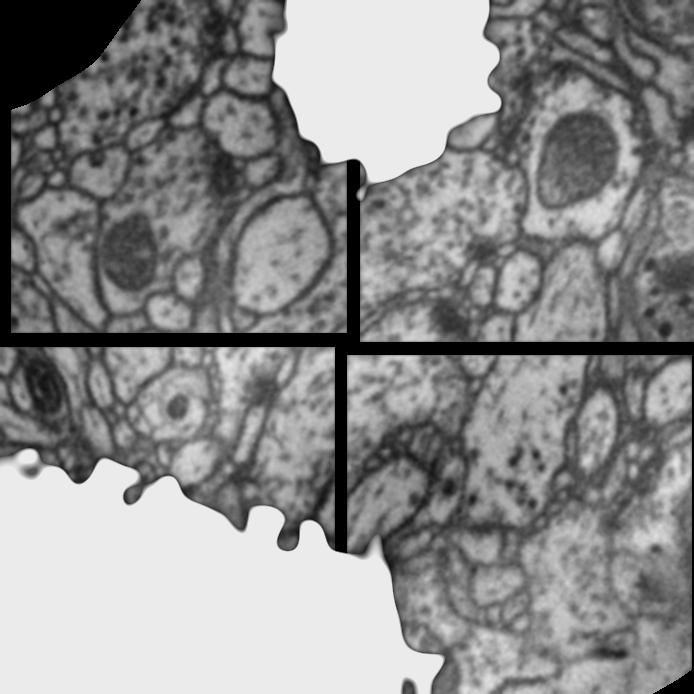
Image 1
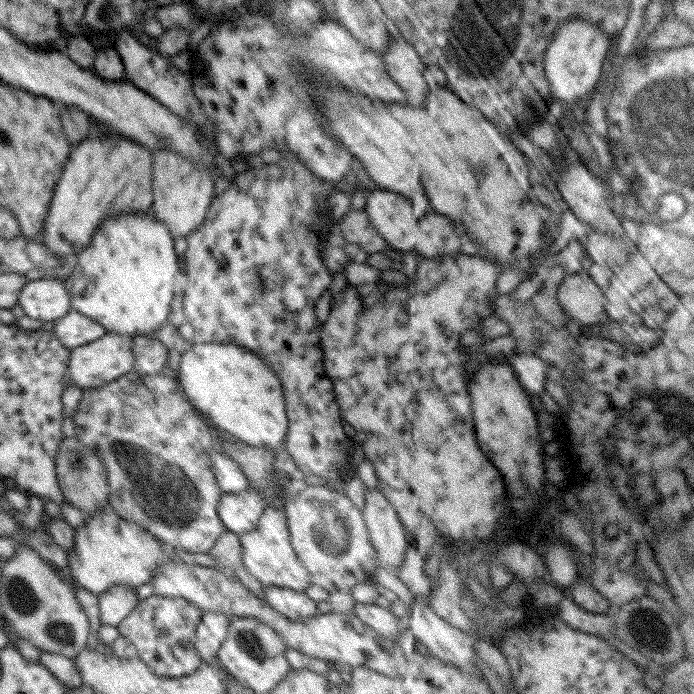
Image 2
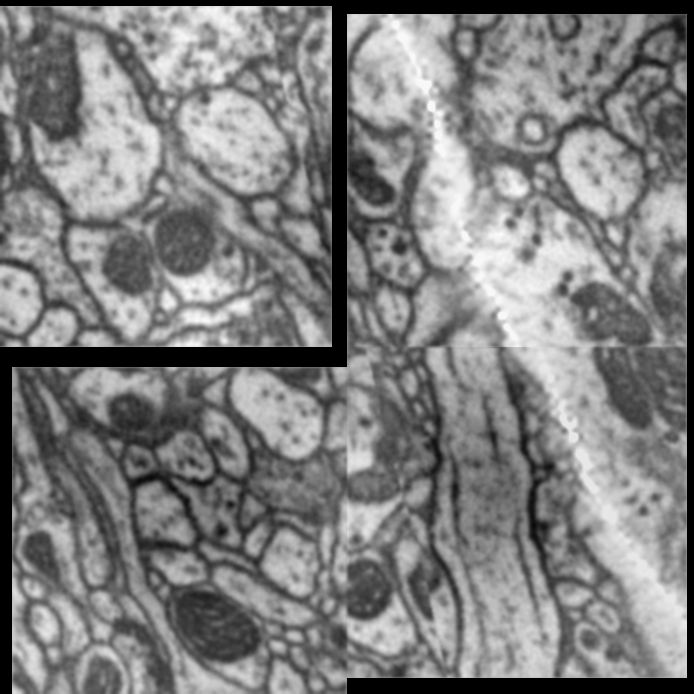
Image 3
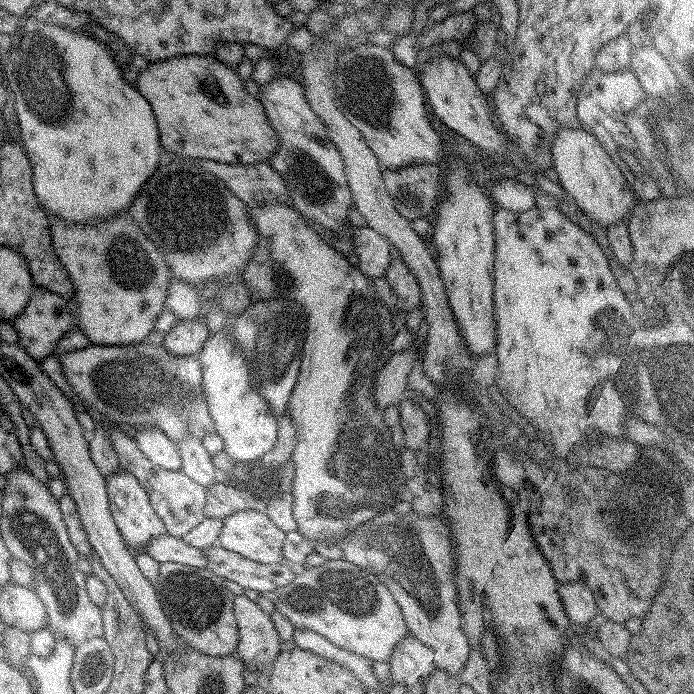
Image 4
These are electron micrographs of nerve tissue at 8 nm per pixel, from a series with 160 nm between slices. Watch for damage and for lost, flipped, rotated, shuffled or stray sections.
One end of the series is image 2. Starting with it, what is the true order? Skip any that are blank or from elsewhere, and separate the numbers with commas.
2, 1, 4, 3

